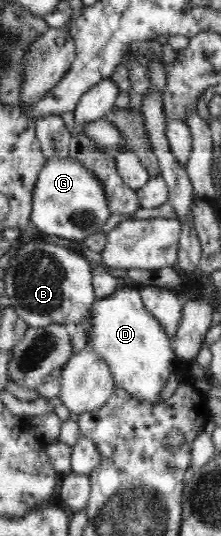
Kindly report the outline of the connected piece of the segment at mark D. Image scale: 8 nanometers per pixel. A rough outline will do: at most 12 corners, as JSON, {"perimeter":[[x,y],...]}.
{"perimeter":[[139,290],[95,299],[88,349],[160,405],[177,357]]}

